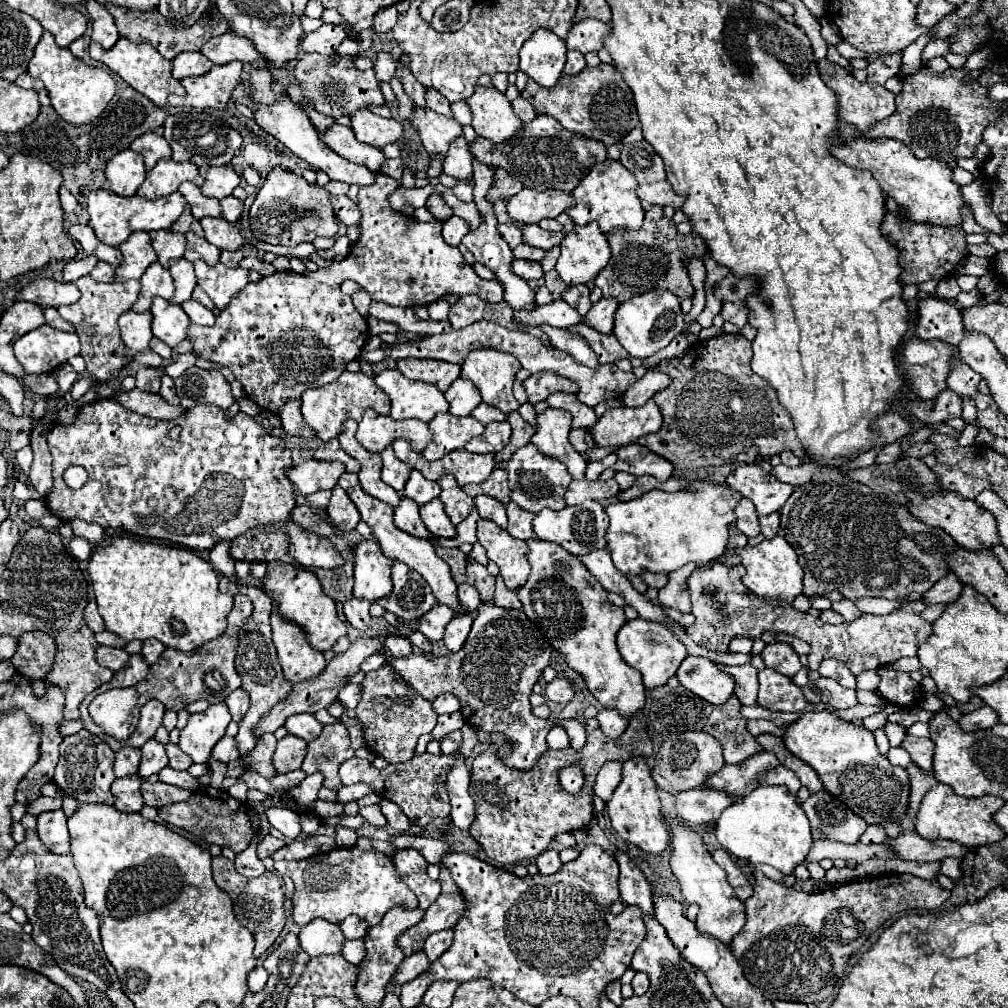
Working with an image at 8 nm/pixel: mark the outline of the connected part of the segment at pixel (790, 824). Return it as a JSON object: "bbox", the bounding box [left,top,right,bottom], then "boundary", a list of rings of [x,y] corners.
{"bbox":[715,785,813,875],"boundary":[[[759,785],[745,799],[727,807],[717,821],[715,835],[723,849],[737,859],[745,859],[749,865],[767,863],[785,875],[791,875],[797,865],[805,863],[813,845],[807,815],[795,803],[793,795],[779,785]]]}

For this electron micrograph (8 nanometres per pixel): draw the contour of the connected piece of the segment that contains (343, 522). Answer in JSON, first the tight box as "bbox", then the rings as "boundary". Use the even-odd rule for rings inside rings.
{"bbox":[327,485,361,531],"boundary":[[[339,485],[333,489],[327,515],[333,521],[333,525],[337,525],[341,531],[353,531],[361,521],[361,517],[357,515],[357,507],[353,507],[353,501]]]}

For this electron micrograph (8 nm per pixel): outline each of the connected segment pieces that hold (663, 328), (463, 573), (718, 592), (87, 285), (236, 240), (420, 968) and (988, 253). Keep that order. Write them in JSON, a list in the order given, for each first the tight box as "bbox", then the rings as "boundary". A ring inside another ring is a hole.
[{"bbox":[613,289,685,359],"boundary":[[[655,289],[649,293],[637,295],[637,297],[625,301],[623,305],[619,305],[619,309],[615,313],[613,333],[631,357],[647,359],[653,353],[667,347],[673,341],[673,337],[683,333],[683,329],[685,329],[683,319],[685,317],[683,317],[677,295],[673,295],[671,291],[665,291],[665,289]]]},{"bbox":[429,537,495,601],"boundary":[[[429,537],[431,545],[435,547],[437,555],[441,559],[445,559],[451,567],[451,575],[453,575],[453,581],[457,585],[473,585],[479,595],[481,595],[481,601],[493,601],[493,591],[495,591],[495,577],[491,577],[485,569],[485,565],[473,561],[471,555],[465,555],[461,549],[445,549],[445,547],[437,547],[437,537]]]},{"bbox":[687,563,931,675],"boundary":[[[713,563],[711,567],[697,567],[693,571],[693,575],[687,579],[687,587],[689,587],[689,595],[691,595],[691,605],[693,605],[693,615],[697,617],[695,625],[689,629],[691,639],[707,649],[715,649],[715,651],[727,651],[727,645],[731,641],[731,637],[735,635],[743,635],[743,637],[759,637],[763,631],[783,631],[789,633],[793,637],[799,637],[803,641],[807,641],[811,645],[811,653],[809,653],[809,669],[817,669],[821,659],[825,657],[837,657],[841,663],[845,663],[849,667],[849,671],[853,675],[859,675],[863,671],[873,671],[885,663],[893,663],[901,657],[913,657],[917,655],[917,649],[921,643],[925,643],[925,639],[929,639],[931,631],[931,623],[925,621],[921,617],[921,613],[925,611],[927,603],[923,599],[917,601],[905,601],[897,611],[889,613],[889,615],[861,615],[859,619],[845,621],[841,625],[825,625],[819,617],[813,617],[809,613],[797,611],[791,603],[781,603],[777,599],[761,599],[757,595],[753,595],[743,583],[743,565],[735,565],[735,567],[725,567],[723,563]]]},{"bbox":[59,277,141,383],"boundary":[[[81,277],[75,283],[81,291],[81,299],[69,307],[61,307],[59,313],[65,321],[77,327],[77,335],[81,339],[81,357],[87,361],[87,371],[95,377],[95,381],[103,383],[121,373],[127,363],[125,343],[121,343],[119,333],[119,315],[129,311],[139,297],[141,285],[139,281],[123,281],[123,283],[97,283],[91,277]]]},{"bbox":[201,217,245,251],"boundary":[[[203,217],[201,225],[203,225],[203,231],[205,231],[205,239],[219,249],[237,251],[245,243],[237,225],[229,223],[223,217]]]},{"bbox":[391,951,431,985],"boundary":[[[417,951],[417,953],[405,957],[403,963],[399,965],[397,973],[393,975],[391,983],[403,985],[403,983],[407,983],[409,979],[415,979],[417,975],[421,975],[421,973],[425,973],[425,971],[429,969],[429,963],[431,963],[431,961],[429,961],[429,957],[425,957],[425,951]]]},{"bbox":[967,243,997,257],"boundary":[[[983,243],[983,245],[967,245],[967,251],[971,253],[971,255],[979,255],[979,257],[993,257],[997,251],[989,245],[989,243]]]}]

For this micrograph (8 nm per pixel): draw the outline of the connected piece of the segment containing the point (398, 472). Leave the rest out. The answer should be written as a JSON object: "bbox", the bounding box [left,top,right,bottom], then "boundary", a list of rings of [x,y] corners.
{"bbox":[381,447,411,493],"boundary":[[[385,447],[385,451],[381,453],[383,457],[383,471],[381,471],[381,479],[391,485],[395,491],[403,493],[403,487],[409,479],[411,467],[407,463],[403,463],[401,459],[397,459],[397,455],[393,453],[393,447]]]}

